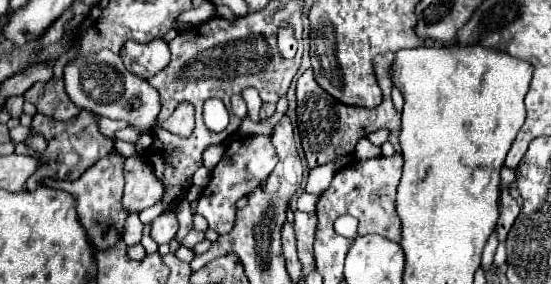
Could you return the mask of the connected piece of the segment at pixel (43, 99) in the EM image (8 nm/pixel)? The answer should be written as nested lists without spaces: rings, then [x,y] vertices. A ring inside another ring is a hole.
[[[51,78],[47,82],[33,84],[23,98],[27,102],[33,102],[37,106],[39,114],[53,116],[55,120],[69,120],[71,116],[77,116],[79,108],[71,102],[71,98],[65,92],[63,78]]]

